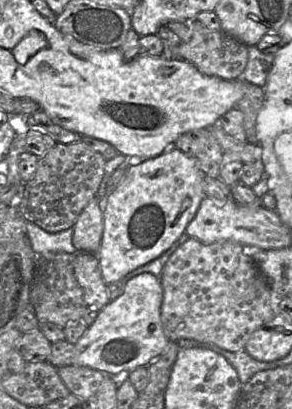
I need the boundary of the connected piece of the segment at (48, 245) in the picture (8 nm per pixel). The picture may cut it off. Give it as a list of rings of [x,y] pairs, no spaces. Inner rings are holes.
[[[33,222],[26,223],[27,235],[33,251],[40,257],[42,254],[65,252],[77,253],[72,243],[74,226],[57,233],[49,233]]]

